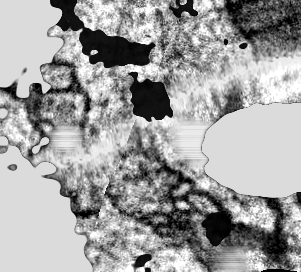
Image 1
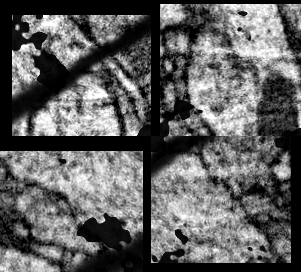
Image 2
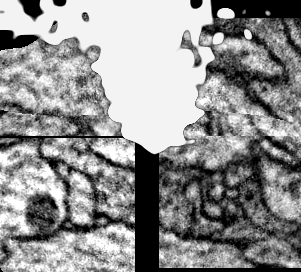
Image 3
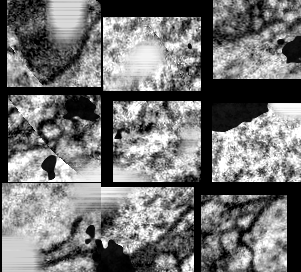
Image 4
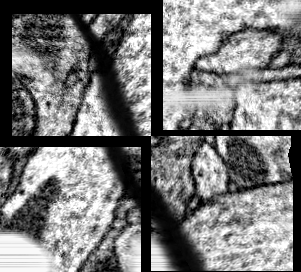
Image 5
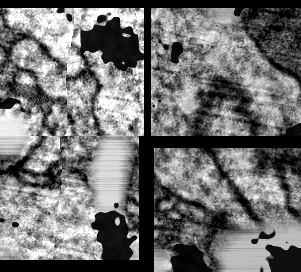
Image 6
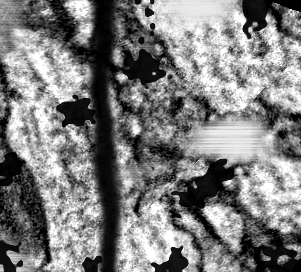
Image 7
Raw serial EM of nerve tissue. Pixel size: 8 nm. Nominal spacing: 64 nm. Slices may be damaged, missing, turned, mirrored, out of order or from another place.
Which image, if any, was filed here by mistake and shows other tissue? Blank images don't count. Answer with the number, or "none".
none

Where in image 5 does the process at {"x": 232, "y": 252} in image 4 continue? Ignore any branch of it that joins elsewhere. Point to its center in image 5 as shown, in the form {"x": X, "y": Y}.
{"x": 210, "y": 173}

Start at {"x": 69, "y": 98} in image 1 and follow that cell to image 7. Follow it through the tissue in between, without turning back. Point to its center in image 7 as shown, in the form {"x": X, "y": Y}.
{"x": 175, "y": 139}

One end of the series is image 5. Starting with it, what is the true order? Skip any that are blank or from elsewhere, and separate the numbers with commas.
5, 2, 3, 6, 1, 7, 4

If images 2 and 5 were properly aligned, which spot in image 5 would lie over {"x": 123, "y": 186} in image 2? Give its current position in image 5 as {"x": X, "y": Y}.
{"x": 171, "y": 18}

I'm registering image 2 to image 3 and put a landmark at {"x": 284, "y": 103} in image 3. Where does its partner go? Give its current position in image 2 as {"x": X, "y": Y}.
{"x": 296, "y": 15}

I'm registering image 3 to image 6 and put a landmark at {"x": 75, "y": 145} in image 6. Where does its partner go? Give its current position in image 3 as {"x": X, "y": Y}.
{"x": 113, "y": 202}

